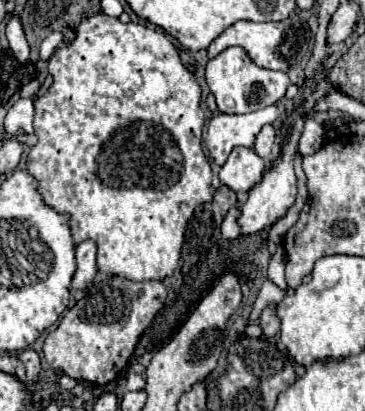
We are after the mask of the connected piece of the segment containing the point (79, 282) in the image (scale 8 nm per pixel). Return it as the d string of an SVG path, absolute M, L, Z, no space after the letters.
M83 241L75 247L75 259L77 259L77 269L71 281L71 289L85 289L95 273L97 273L97 265L95 265L95 243L93 241Z

